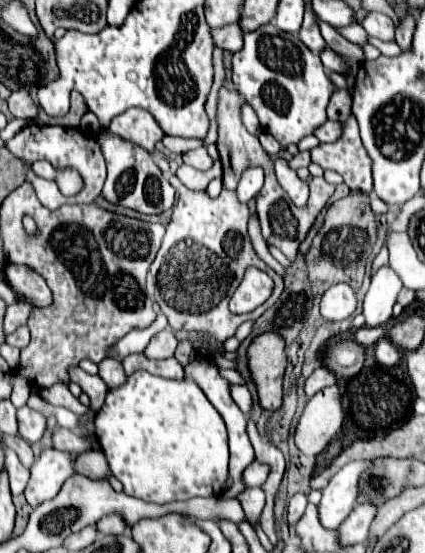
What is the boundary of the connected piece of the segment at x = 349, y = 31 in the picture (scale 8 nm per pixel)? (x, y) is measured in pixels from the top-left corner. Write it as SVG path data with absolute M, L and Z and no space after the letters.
M349 25L349 27L343 27L343 29L337 29L345 39L353 41L353 43L359 43L359 45L367 45L369 41L369 35L365 33L365 29L361 25Z

